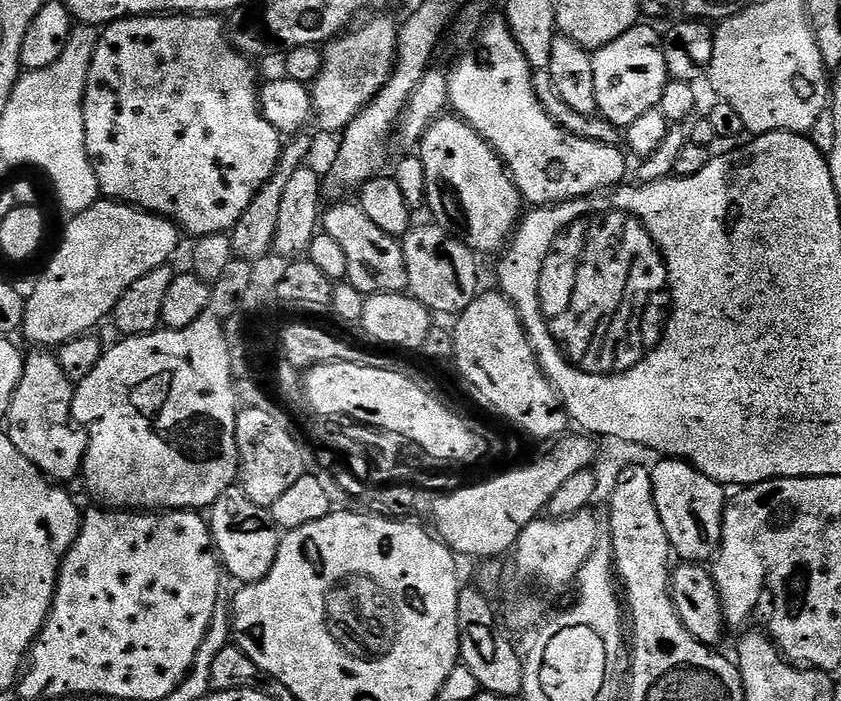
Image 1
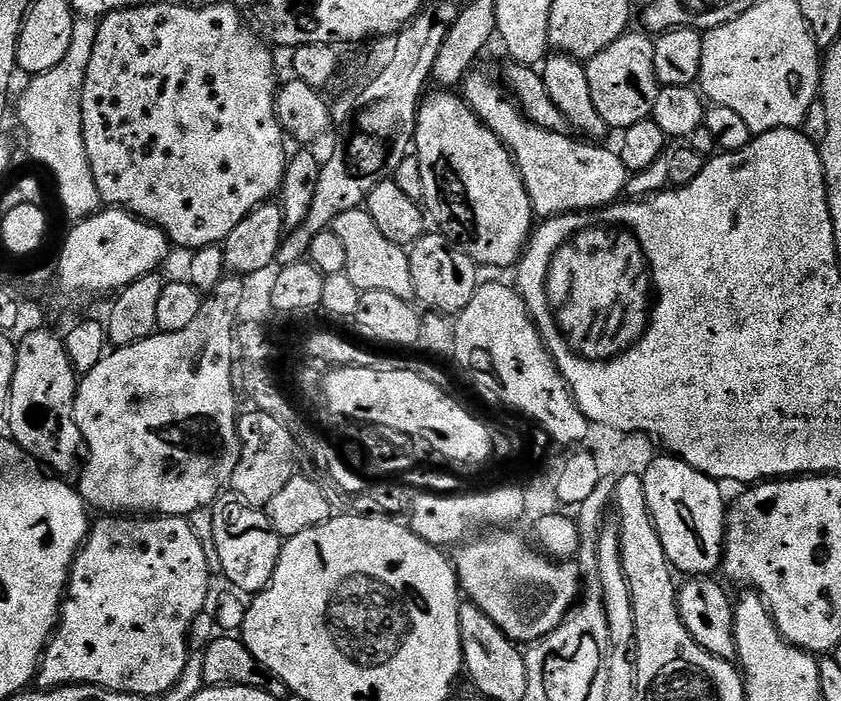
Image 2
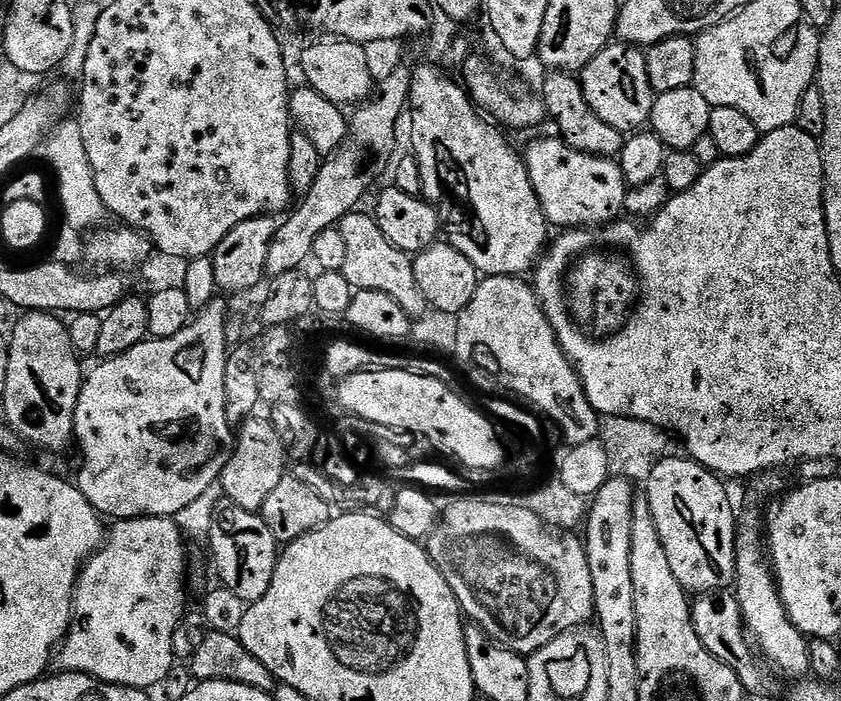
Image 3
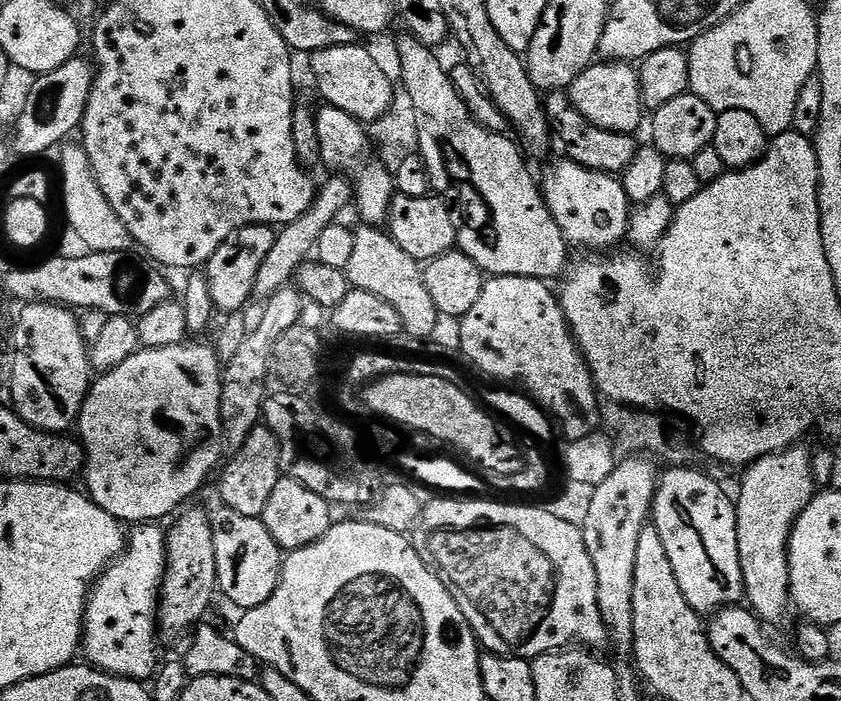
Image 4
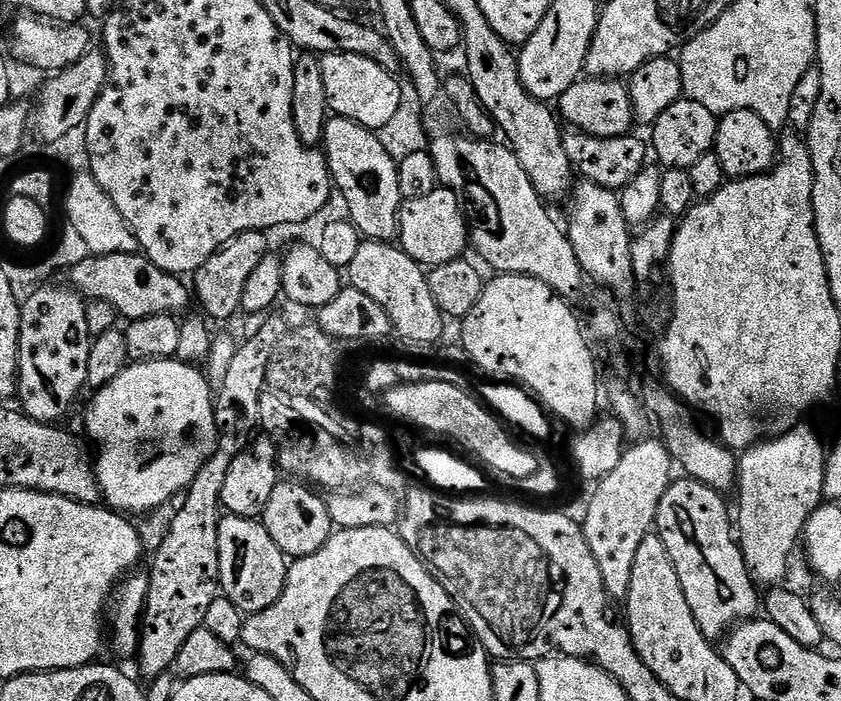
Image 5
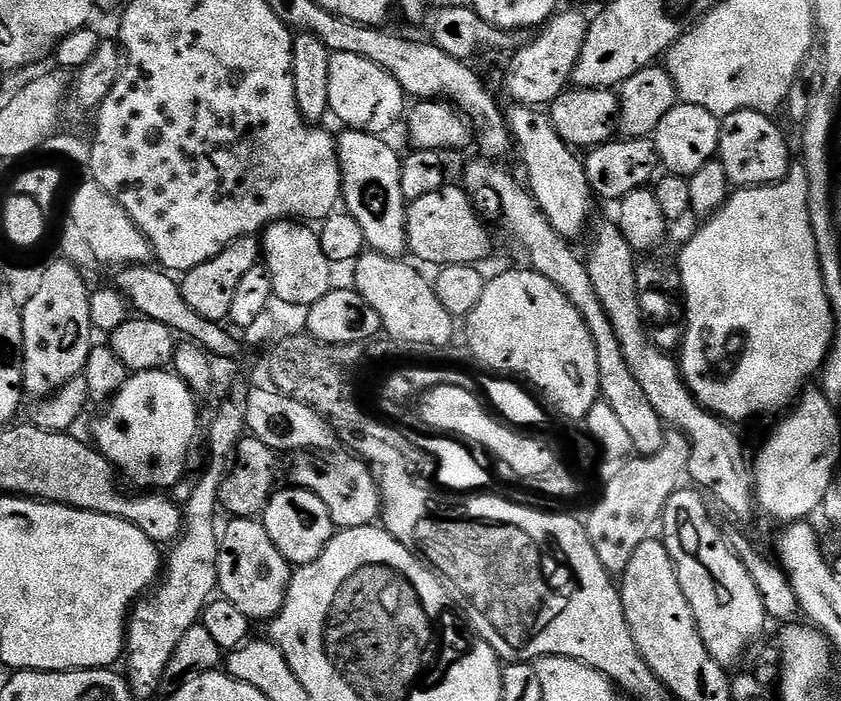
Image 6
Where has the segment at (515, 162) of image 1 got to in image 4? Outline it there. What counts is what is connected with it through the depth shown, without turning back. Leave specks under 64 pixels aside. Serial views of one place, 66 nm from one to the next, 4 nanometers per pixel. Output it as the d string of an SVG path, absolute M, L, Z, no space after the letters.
M559 158L544 172L542 176L542 191L544 201L558 226L562 230L564 239L569 245L576 244L580 250L612 250L617 247L619 240L623 241L628 234L628 214L630 201L624 189L623 179L617 178L610 172L590 170L586 166L580 166L578 162L567 158Z

